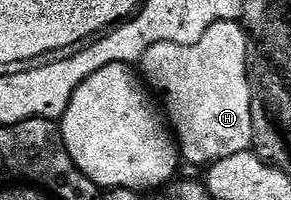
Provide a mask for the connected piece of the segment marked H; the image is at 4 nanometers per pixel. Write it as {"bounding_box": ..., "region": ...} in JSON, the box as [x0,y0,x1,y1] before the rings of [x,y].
{"bounding_box":[140,20,253,166],"region":[[[238,20],[208,26],[200,42],[148,46],[140,61],[140,76],[160,101],[185,163],[209,166],[253,145],[248,37]]]}

